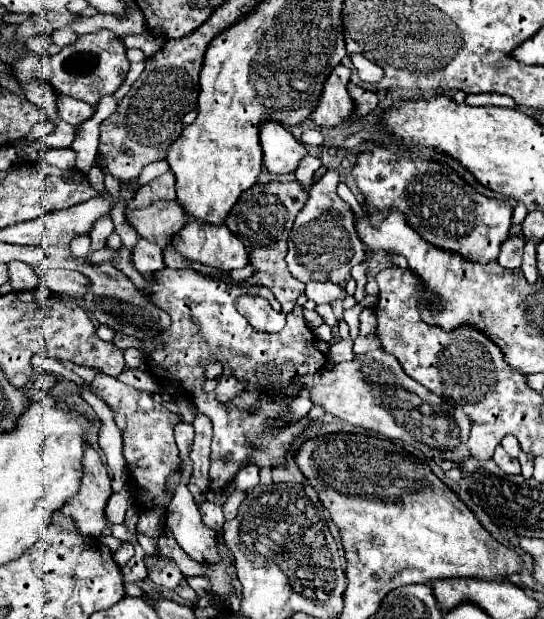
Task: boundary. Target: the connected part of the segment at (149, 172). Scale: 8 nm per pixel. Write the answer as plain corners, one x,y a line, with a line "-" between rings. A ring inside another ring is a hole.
158,160
158,162
148,164
148,166
144,168
144,172
138,176
138,180
140,180
140,184
148,184
150,180
154,180
156,176
162,176
162,174
168,172
168,170
170,170
168,162
166,162
166,160

